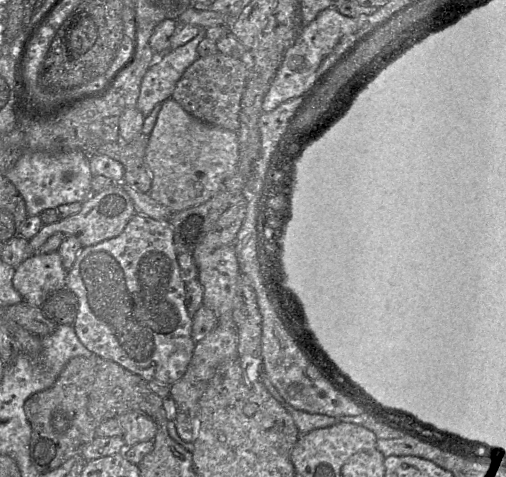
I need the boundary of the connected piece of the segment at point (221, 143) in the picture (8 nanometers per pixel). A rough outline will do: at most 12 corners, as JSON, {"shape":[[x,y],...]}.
{"shape":[[172,98],[145,153],[149,195],[171,213],[236,173],[237,132]]}

